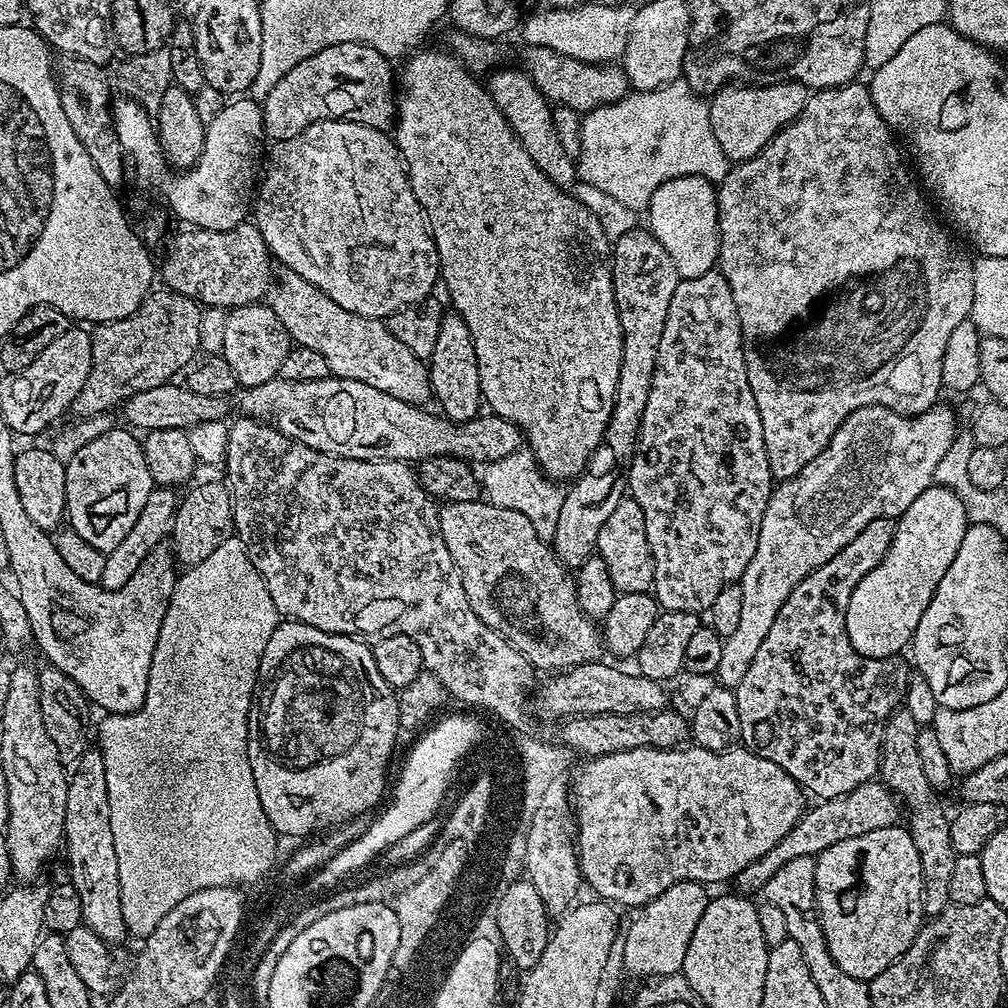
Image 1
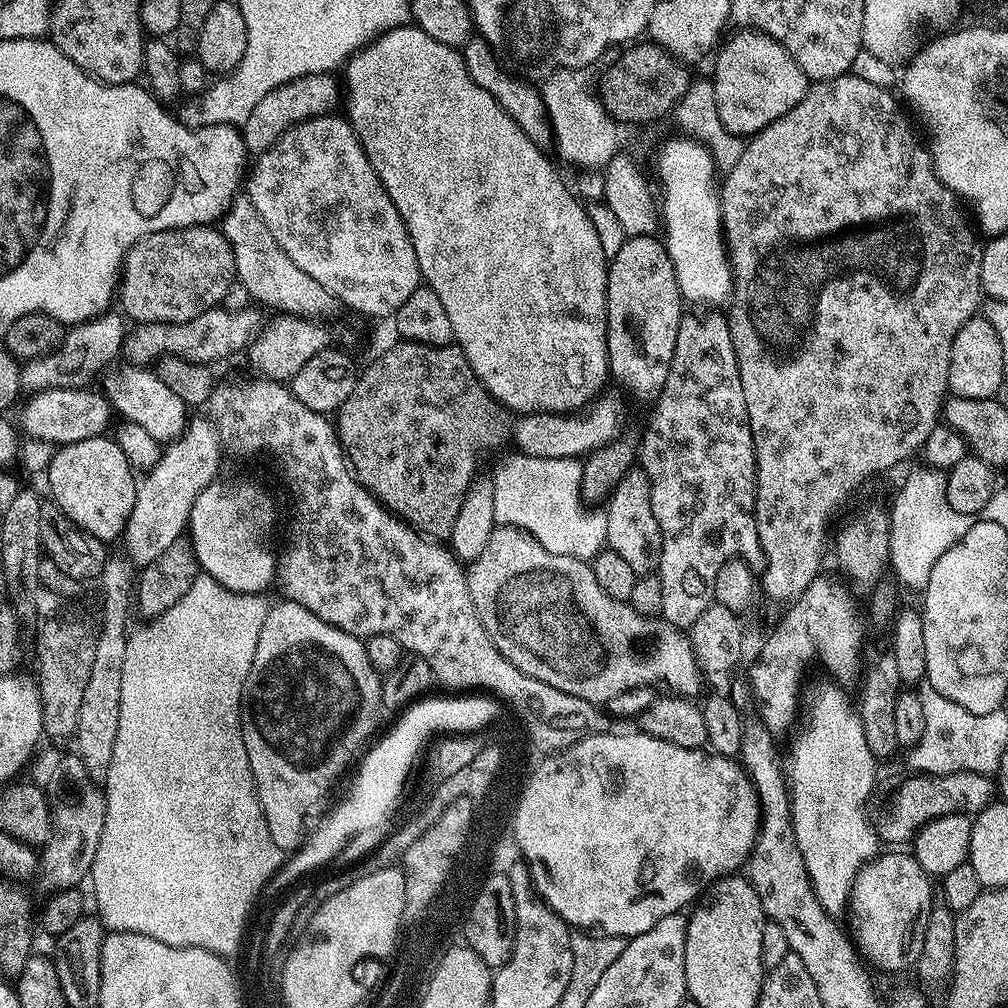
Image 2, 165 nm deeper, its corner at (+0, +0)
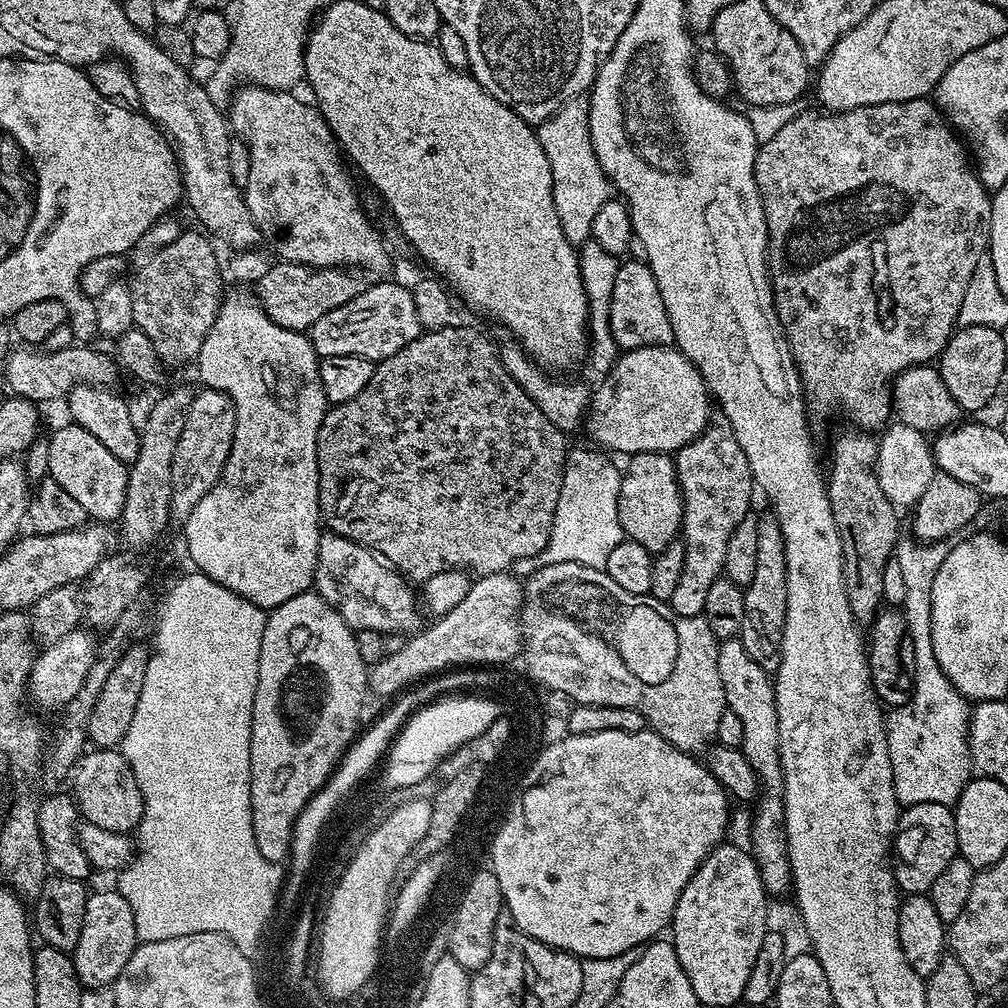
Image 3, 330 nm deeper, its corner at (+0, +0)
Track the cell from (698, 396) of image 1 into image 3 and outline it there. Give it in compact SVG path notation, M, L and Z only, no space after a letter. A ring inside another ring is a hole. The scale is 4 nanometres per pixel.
M726 422L709 423L698 438L694 438L686 446L682 446L674 454L676 461L676 477L680 483L680 497L684 499L684 523L682 525L682 543L686 550L686 562L682 579L674 590L674 598L670 602L673 610L680 616L699 616L706 606L706 594L714 582L721 579L726 562L726 542L730 542L730 534L749 515L754 493L754 481L750 462L746 462L746 454L742 454L742 446L738 446L738 438L734 438L731 426Z

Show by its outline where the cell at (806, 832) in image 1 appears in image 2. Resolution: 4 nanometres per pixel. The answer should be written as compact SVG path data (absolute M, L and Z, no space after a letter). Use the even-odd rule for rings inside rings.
M951 772L941 776L911 774L892 792L888 805L880 817L875 817L876 835L888 846L904 846L919 832L920 827L929 824L934 818L962 812L975 814L993 803L998 788L993 777L986 772Z

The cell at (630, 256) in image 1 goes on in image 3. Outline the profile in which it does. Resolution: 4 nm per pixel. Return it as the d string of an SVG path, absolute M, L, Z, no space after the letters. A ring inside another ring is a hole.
M628 258L614 278L614 298L610 298L610 330L617 349L631 350L650 346L668 346L673 343L670 318L658 290L658 282L643 259Z

